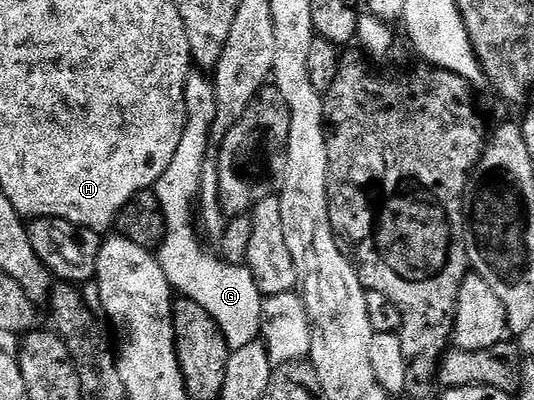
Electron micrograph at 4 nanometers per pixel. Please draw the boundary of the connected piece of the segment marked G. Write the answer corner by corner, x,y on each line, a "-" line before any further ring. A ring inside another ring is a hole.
189,74
186,81
186,113
186,129
182,133
178,153
174,153
174,161
170,161
166,173
162,173
154,188
164,210
168,230
158,248
158,258
173,292
190,301
198,301
198,305
214,317
218,329
222,329
226,337
229,352
233,352
261,338
260,322
265,296
257,291
256,278
247,266
226,263
213,252
212,256
200,244
201,236
194,226
194,208
197,206
203,165
210,159
208,147
212,143
211,126
215,119
215,85
207,74

